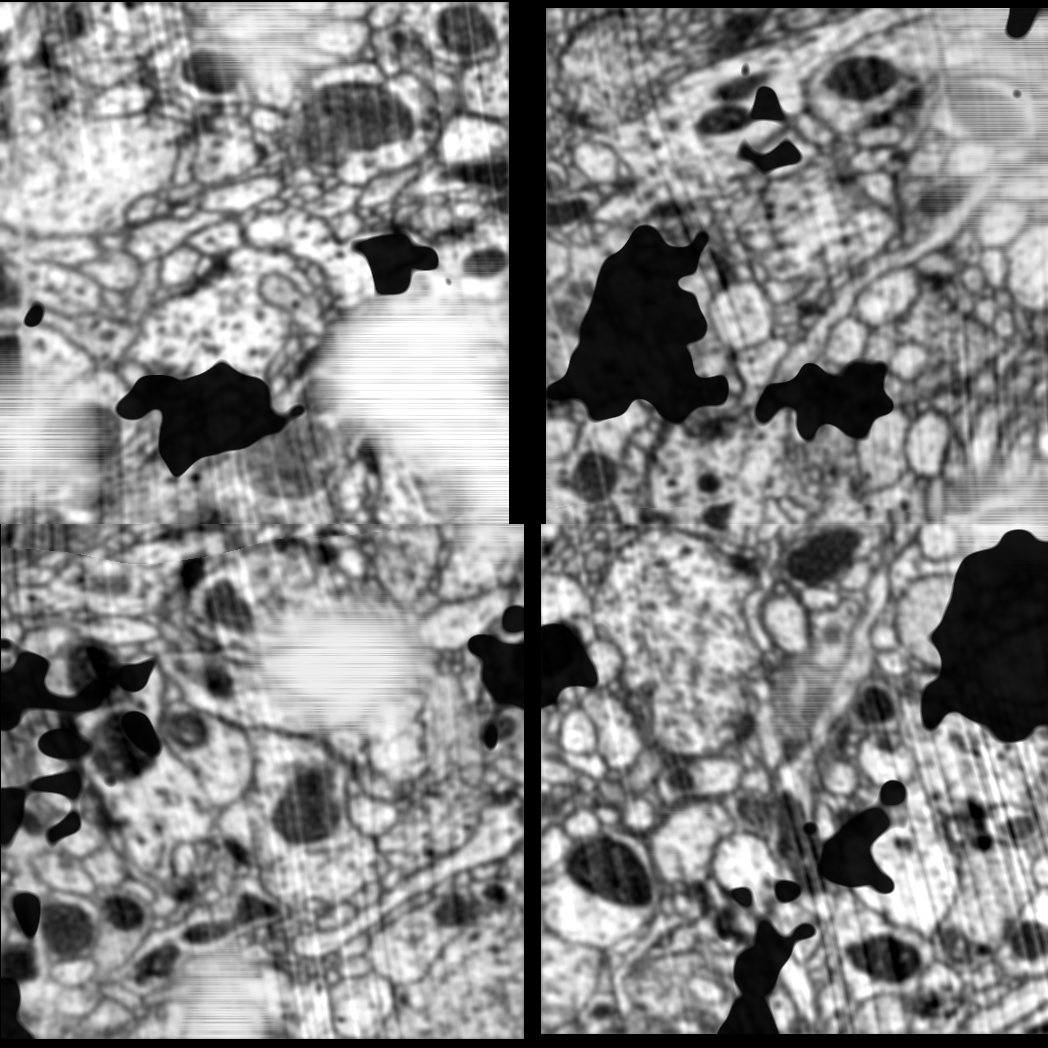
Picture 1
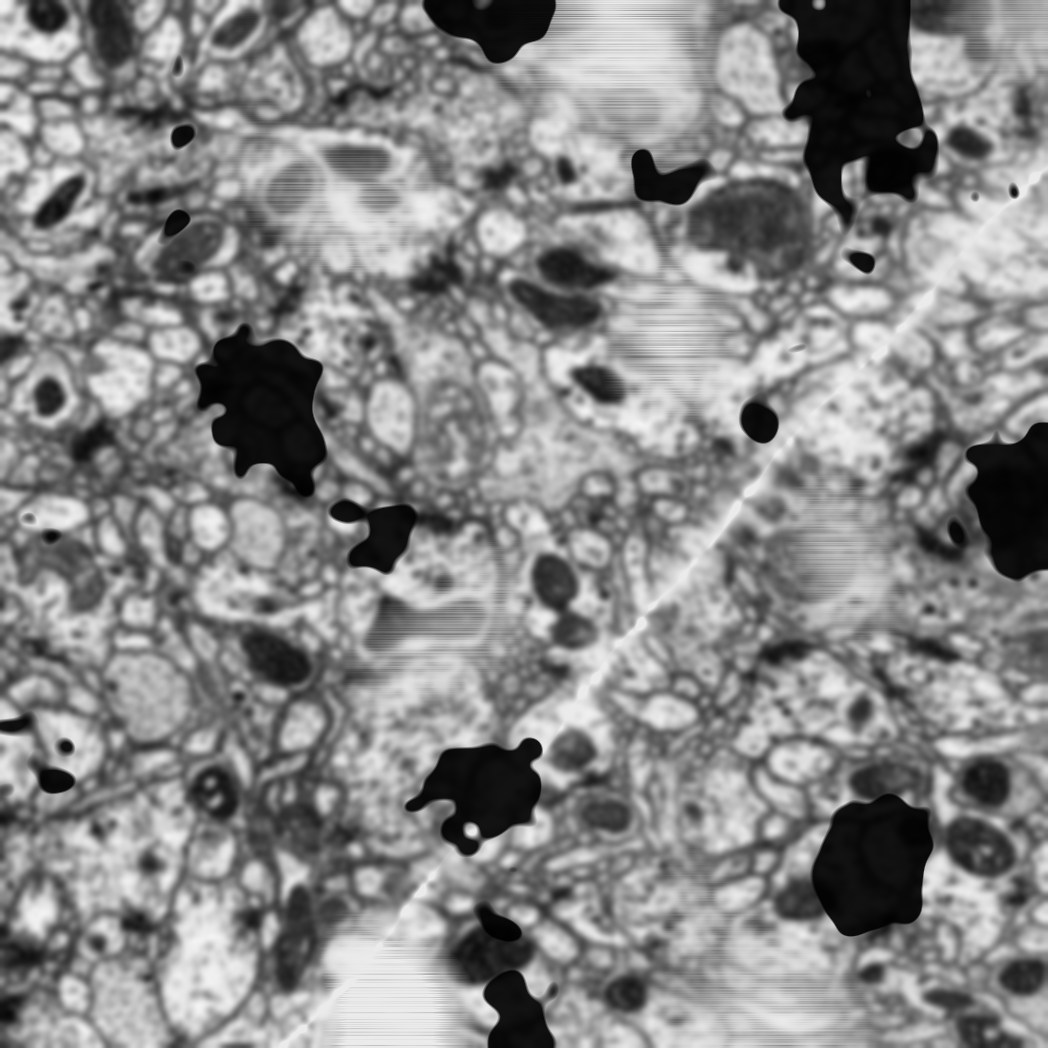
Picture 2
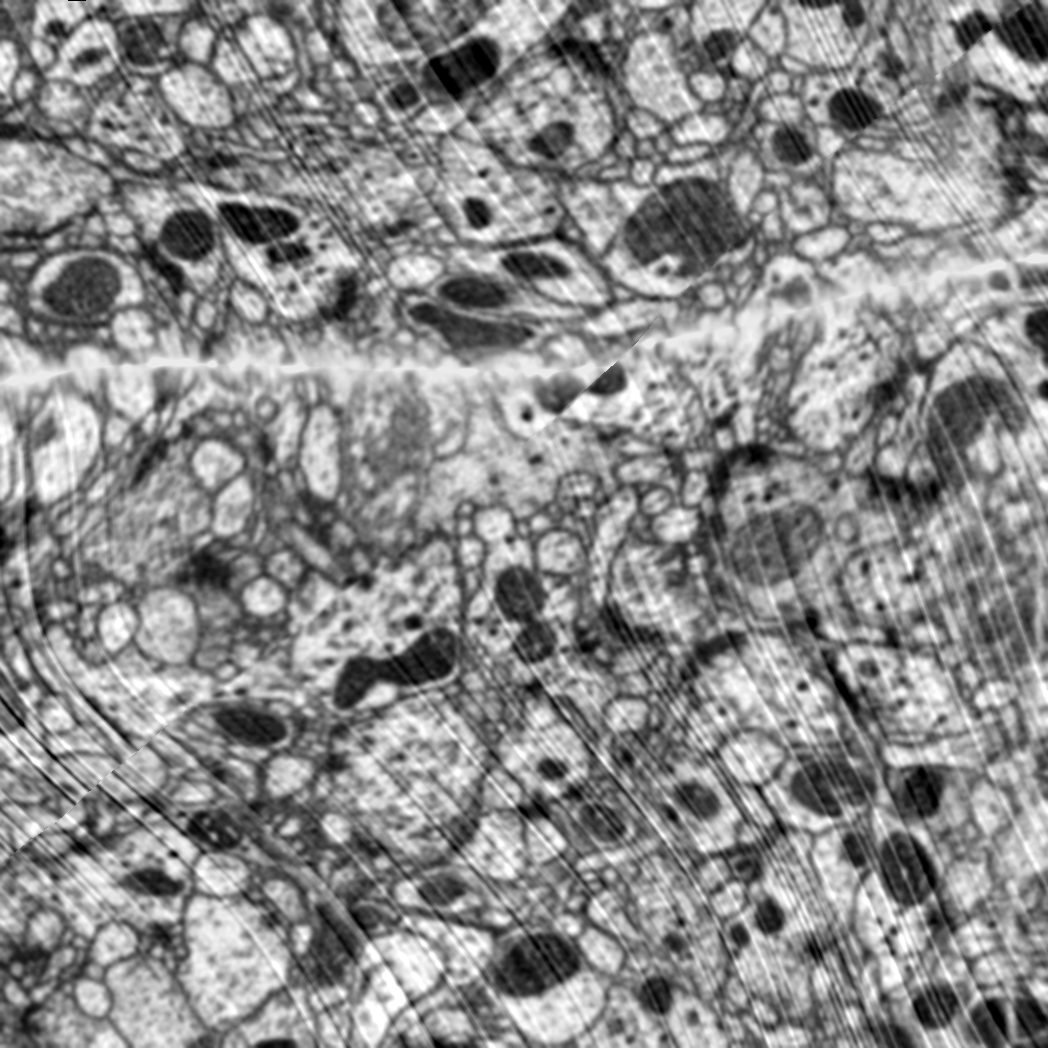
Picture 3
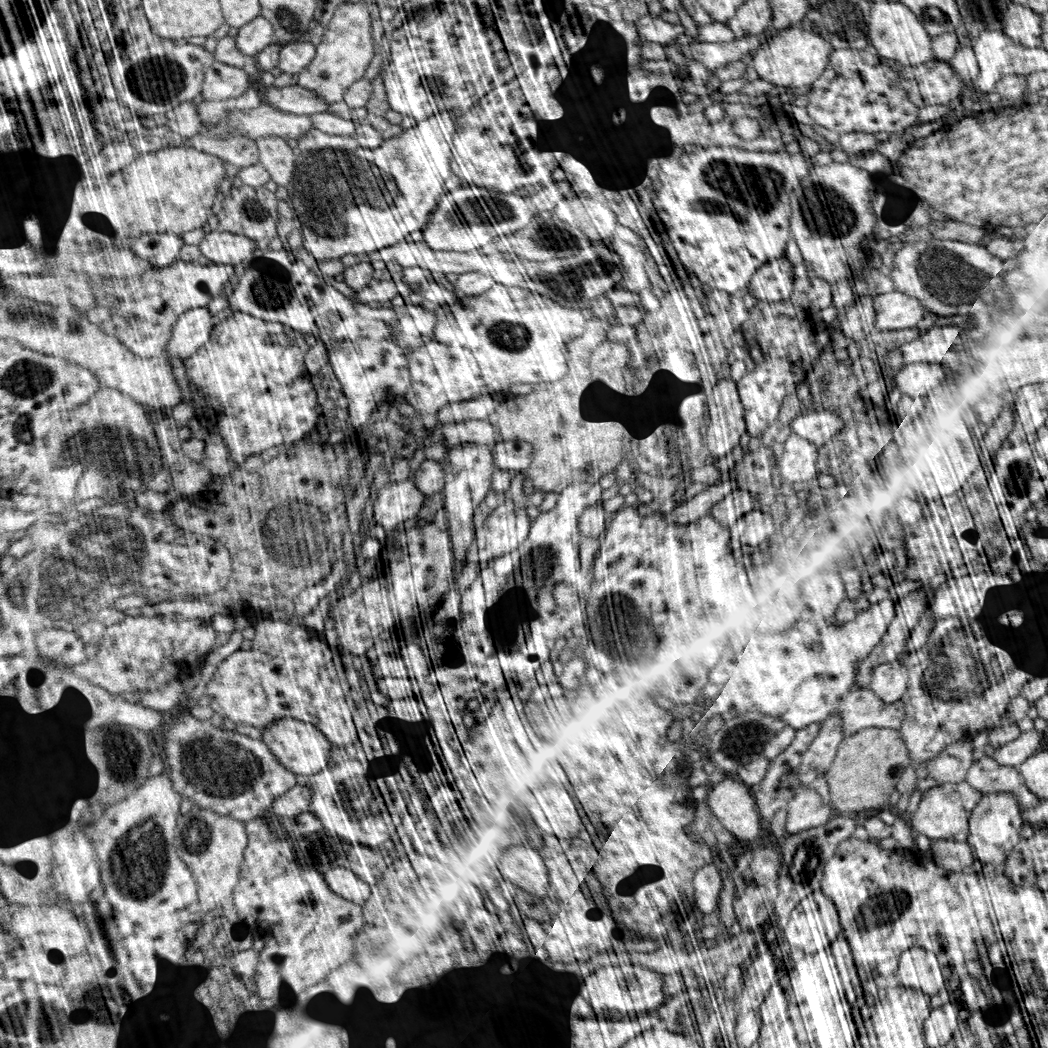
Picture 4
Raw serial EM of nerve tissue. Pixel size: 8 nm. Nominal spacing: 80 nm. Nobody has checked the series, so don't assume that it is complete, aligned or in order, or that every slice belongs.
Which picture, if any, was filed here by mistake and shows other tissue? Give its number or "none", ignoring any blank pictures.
none

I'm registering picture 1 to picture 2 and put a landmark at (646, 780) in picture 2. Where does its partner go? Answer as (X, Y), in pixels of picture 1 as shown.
(463, 699)

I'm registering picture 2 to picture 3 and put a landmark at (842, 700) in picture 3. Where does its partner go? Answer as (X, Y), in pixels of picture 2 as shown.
(900, 702)

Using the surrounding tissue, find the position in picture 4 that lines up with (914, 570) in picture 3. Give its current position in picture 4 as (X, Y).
(160, 555)

